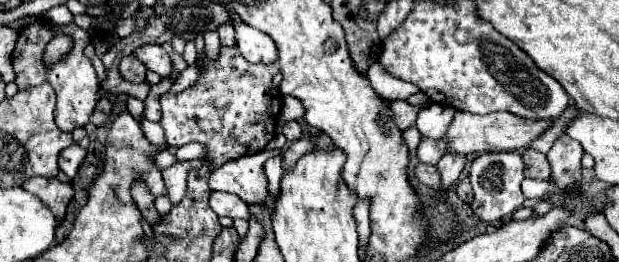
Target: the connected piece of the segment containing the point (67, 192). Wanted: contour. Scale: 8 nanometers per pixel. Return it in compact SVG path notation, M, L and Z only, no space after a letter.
M34 177L30 181L26 181L22 185L26 191L38 195L50 209L52 213L56 215L58 221L64 219L66 215L66 207L70 203L70 199L74 197L74 189L70 183L62 183L60 179L52 177L52 179L46 179L46 177Z

